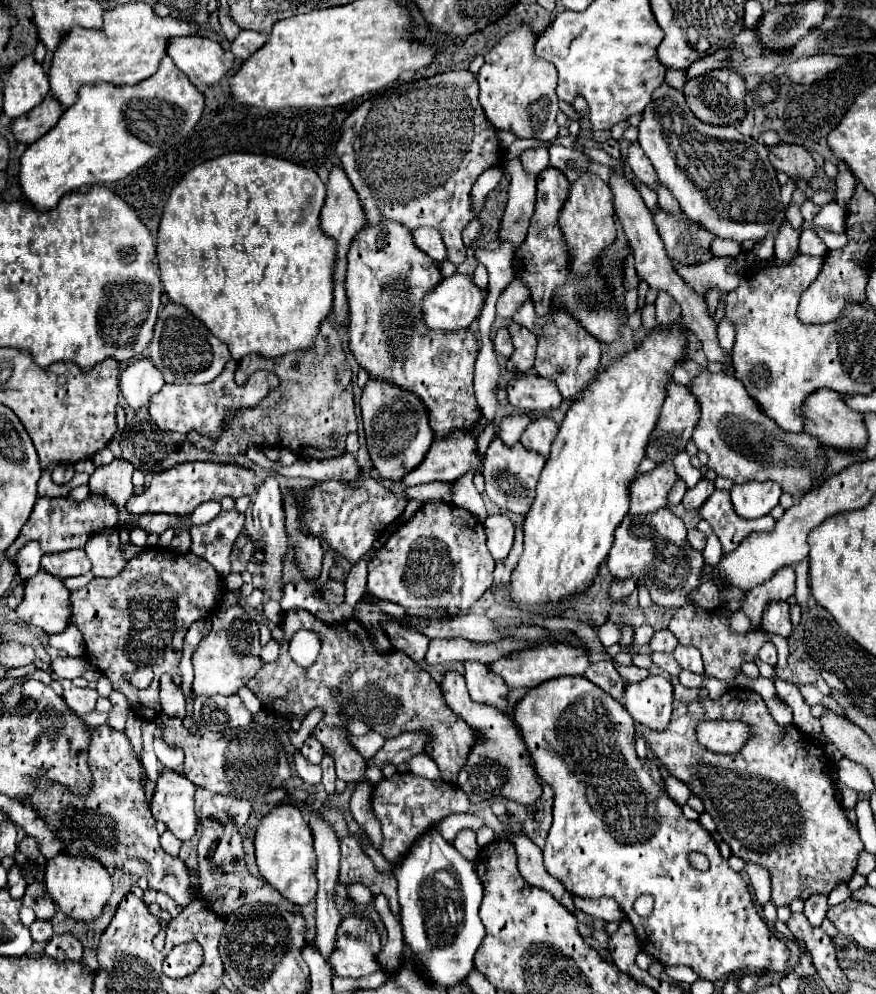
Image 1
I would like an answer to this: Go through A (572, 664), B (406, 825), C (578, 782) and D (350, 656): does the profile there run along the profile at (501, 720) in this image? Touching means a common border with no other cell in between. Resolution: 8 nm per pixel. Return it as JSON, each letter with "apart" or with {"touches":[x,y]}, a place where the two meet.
{"A":"apart","B":{"touches":[464,792]},"C":{"touches":[529,754]},"D":{"touches":[464,721]}}

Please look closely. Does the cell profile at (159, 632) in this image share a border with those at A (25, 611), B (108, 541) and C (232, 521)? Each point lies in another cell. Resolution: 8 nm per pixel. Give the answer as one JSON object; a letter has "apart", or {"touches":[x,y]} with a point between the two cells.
{"A":{"touches":[69,607]},"B":{"touches":[112,576]},"C":{"touches":[208,563]}}

